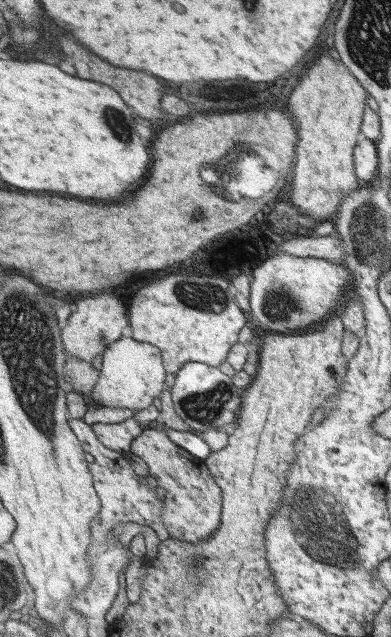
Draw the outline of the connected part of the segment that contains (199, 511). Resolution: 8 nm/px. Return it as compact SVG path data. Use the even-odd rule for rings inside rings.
M161 423L156 427L149 426L135 438L130 453L142 457L149 464L151 475L155 475L153 483L159 481L159 488L165 490L167 507L162 518L173 538L196 544L217 533L222 525L224 497L206 460L195 457L175 443L167 433L167 427Z

